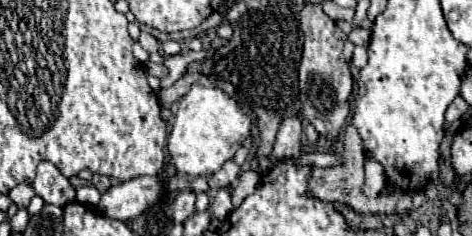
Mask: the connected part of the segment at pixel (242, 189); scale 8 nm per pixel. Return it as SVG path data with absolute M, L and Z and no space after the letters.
M248 169L238 177L238 185L232 189L232 205L238 207L248 195L252 195L260 185L260 173Z

